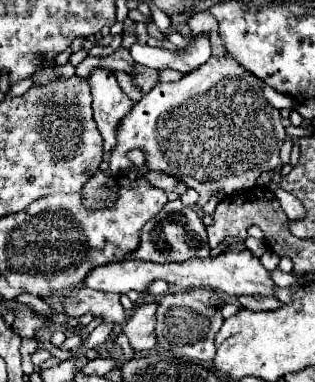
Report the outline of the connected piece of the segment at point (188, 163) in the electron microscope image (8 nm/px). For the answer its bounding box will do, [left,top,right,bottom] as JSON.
[109,57,285,207]

